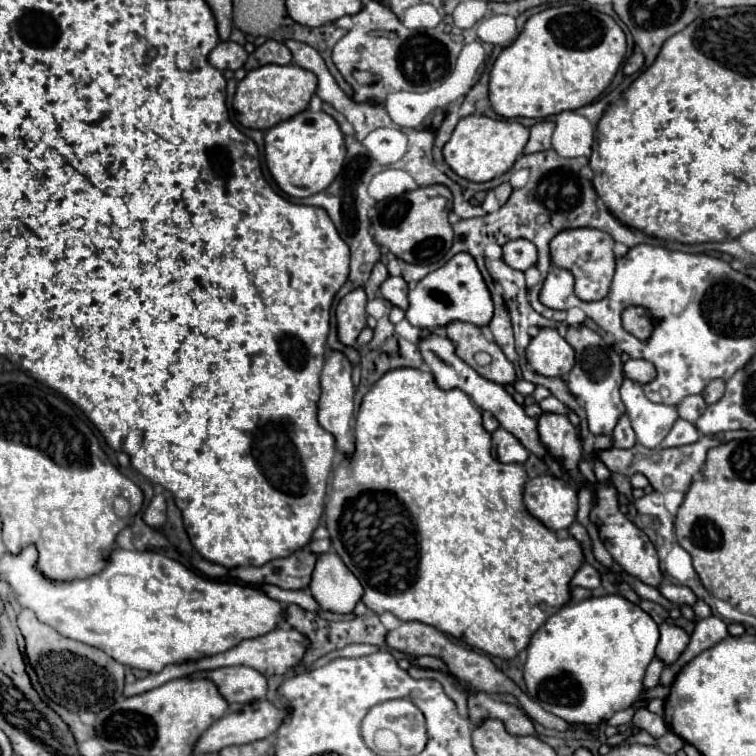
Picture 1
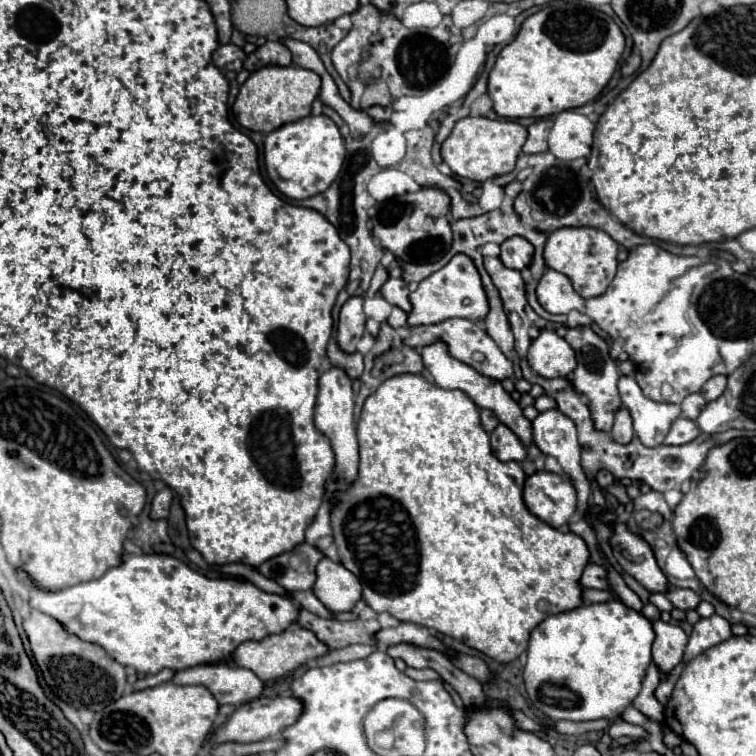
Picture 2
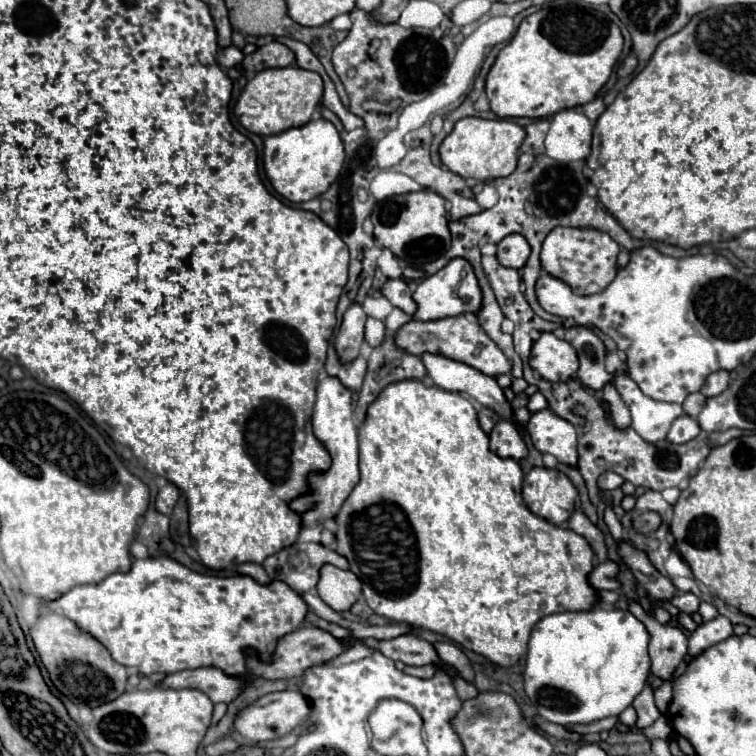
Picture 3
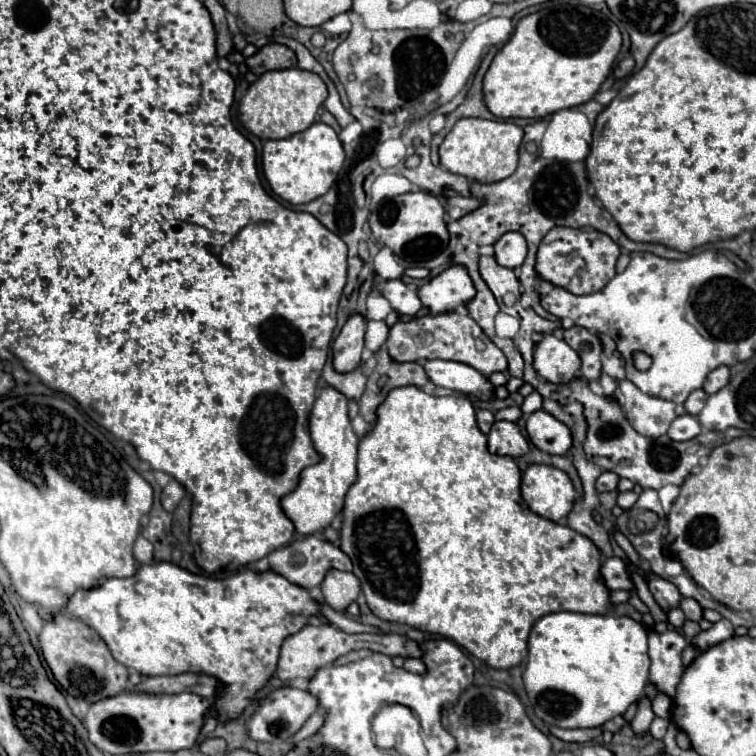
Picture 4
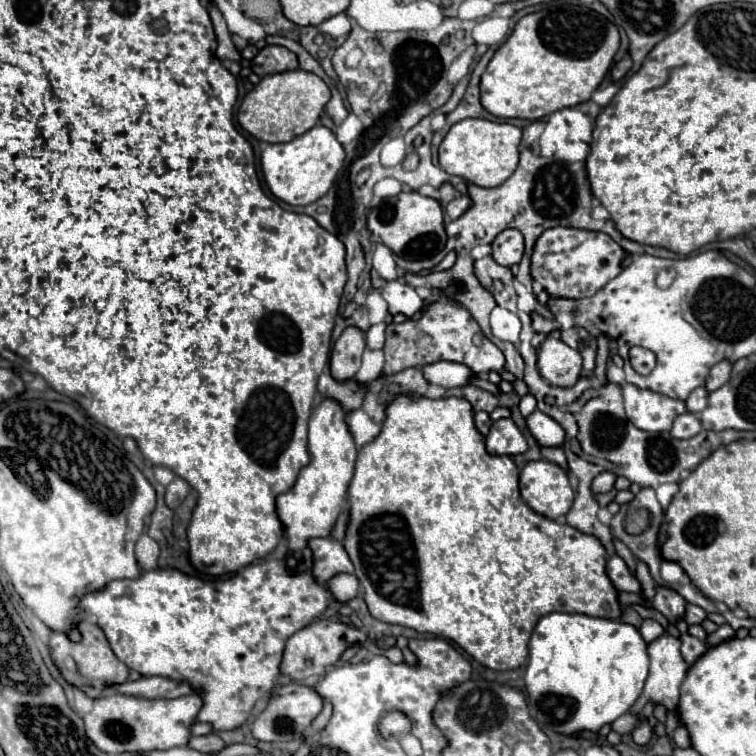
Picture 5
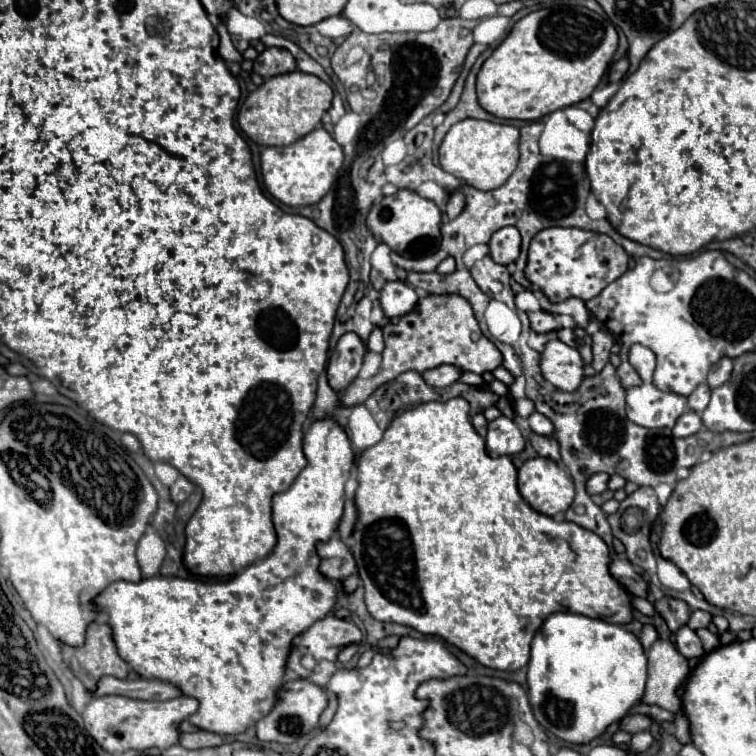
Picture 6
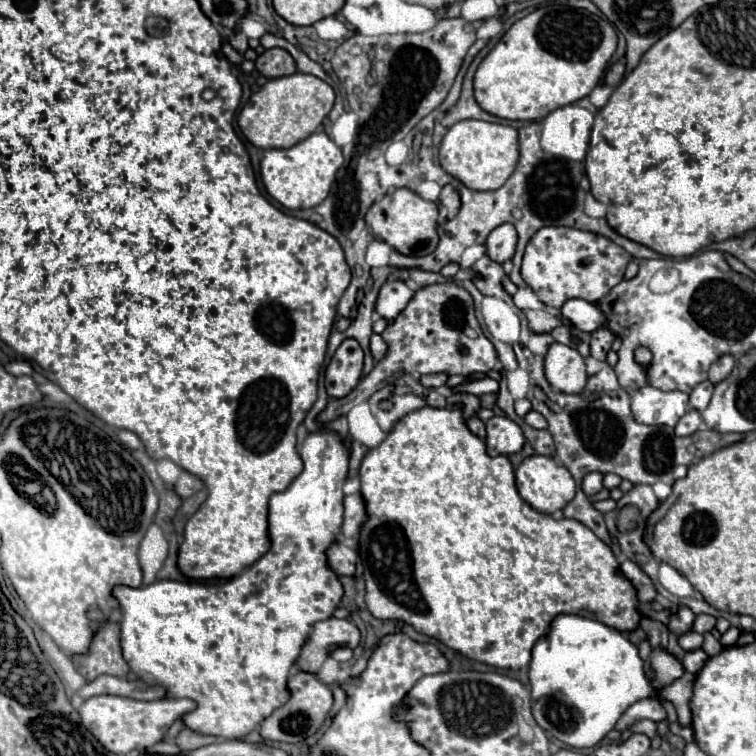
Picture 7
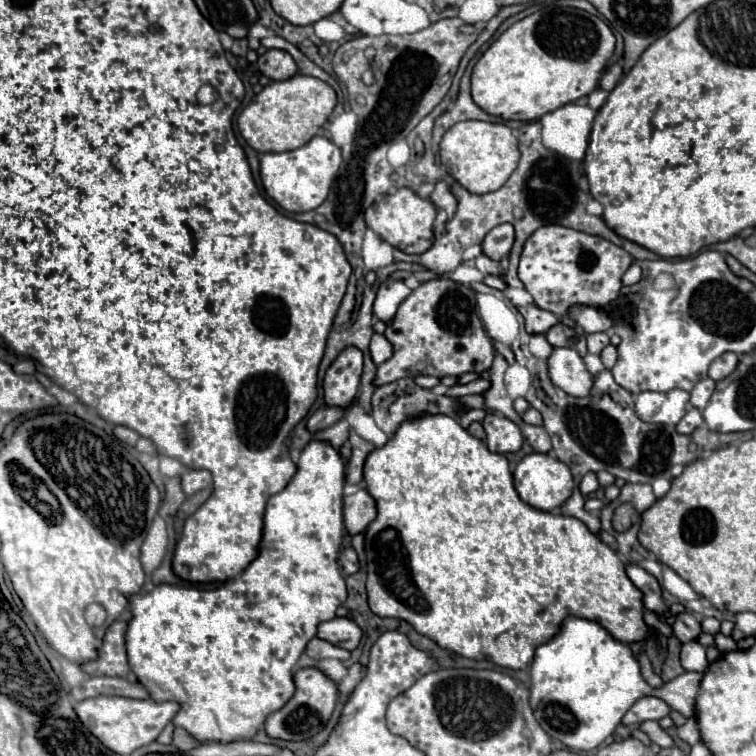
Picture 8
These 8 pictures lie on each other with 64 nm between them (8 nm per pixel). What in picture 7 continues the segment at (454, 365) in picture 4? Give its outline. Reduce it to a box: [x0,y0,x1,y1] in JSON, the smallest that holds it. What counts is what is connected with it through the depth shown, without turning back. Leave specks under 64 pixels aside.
[420,374,446,388]

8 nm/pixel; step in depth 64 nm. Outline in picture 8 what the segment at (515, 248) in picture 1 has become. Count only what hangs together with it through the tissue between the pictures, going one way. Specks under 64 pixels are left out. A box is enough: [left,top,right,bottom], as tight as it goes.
[482,224,514,260]

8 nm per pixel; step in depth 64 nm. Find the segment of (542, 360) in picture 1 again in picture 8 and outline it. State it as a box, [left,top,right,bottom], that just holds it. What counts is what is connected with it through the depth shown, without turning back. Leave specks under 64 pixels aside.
[548,348,594,396]

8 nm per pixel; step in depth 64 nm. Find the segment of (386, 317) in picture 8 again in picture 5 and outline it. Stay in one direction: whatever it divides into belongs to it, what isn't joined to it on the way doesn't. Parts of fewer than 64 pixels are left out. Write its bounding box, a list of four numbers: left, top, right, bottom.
[380,280,424,316]

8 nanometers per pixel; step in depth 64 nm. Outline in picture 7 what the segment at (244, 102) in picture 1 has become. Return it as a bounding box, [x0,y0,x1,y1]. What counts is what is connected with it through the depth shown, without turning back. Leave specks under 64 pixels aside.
[238,74,334,150]

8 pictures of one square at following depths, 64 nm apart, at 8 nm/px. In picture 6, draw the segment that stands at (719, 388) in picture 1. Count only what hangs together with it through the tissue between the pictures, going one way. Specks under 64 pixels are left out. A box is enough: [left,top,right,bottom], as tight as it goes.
[708,358,732,388]

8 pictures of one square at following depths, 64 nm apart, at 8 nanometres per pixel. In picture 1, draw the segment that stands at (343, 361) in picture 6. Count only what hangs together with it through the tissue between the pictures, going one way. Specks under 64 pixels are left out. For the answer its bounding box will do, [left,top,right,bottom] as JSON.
[336,288,366,346]

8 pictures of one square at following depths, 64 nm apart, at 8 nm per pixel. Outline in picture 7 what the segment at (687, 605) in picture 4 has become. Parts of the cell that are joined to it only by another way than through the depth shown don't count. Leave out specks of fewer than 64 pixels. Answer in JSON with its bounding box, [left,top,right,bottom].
[694,614,716,634]

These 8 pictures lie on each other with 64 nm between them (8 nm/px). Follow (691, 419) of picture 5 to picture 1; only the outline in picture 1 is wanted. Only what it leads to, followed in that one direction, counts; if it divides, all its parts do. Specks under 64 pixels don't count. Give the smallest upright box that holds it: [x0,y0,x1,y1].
[662,418,700,448]

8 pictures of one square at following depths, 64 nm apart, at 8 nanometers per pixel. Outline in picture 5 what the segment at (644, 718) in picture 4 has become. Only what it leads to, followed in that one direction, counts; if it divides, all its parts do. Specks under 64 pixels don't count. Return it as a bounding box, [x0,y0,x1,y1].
[632,720,652,746]

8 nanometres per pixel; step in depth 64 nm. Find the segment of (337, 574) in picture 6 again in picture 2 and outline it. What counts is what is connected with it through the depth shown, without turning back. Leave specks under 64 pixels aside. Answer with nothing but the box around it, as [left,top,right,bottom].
[258,544,324,592]

